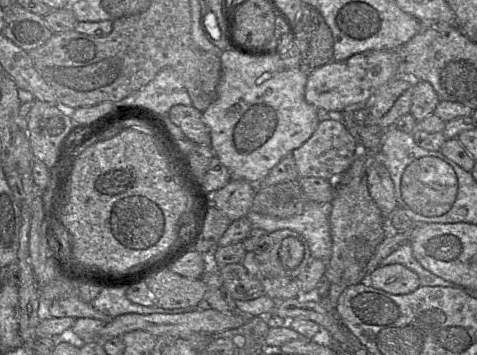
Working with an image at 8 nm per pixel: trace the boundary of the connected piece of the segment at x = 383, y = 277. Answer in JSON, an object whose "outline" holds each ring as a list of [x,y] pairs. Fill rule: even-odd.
{"outline":[[[402,264],[380,265],[361,283],[393,295],[409,294],[420,287],[418,275]]]}

